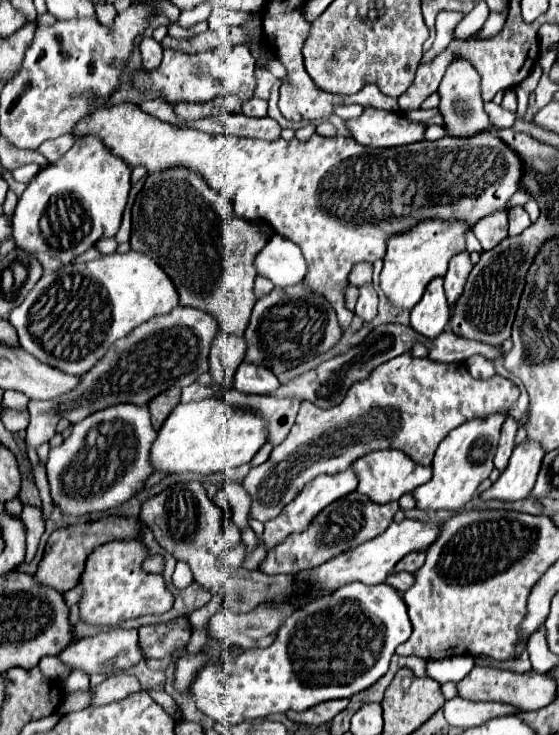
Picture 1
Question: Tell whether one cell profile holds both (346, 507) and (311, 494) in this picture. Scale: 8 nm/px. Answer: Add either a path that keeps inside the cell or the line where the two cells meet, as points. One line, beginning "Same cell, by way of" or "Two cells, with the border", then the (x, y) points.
Two cells, with the border (268, 551), (271, 551), (282, 543), (284, 539), (287, 539), (288, 535), (305, 531), (320, 511), (323, 511), (334, 501), (356, 490)

